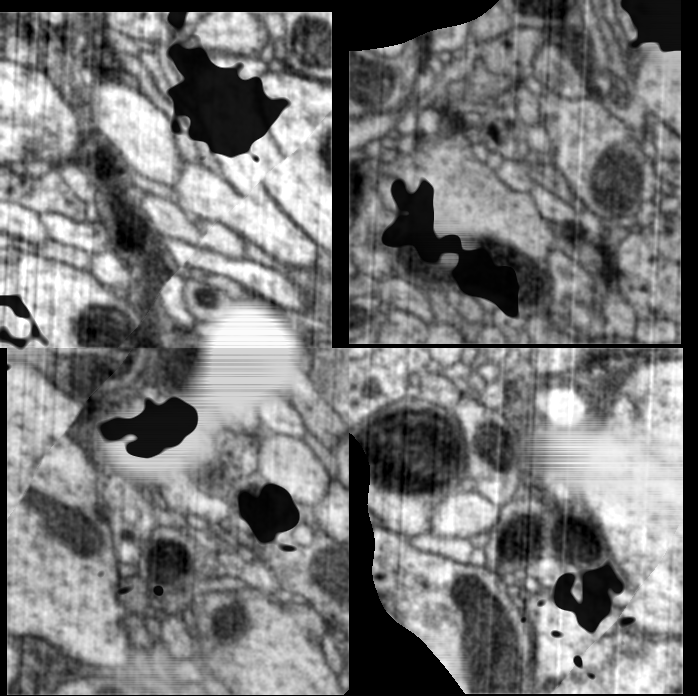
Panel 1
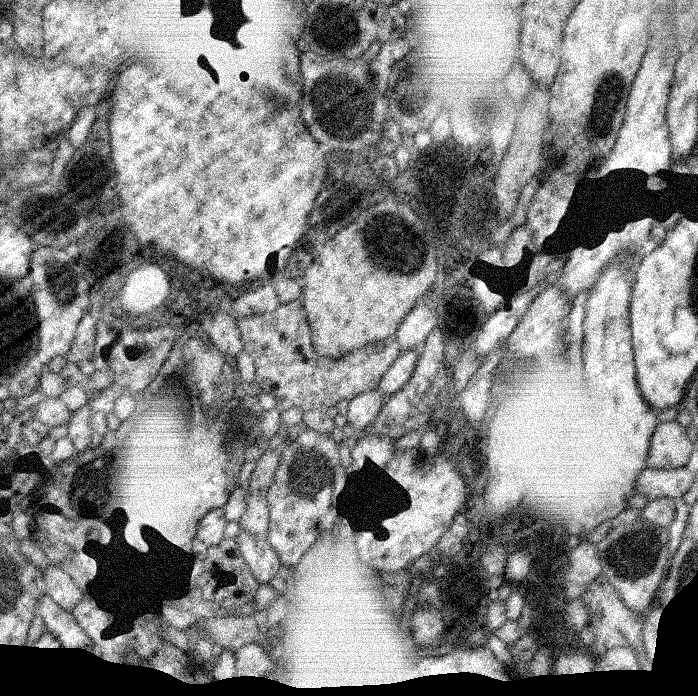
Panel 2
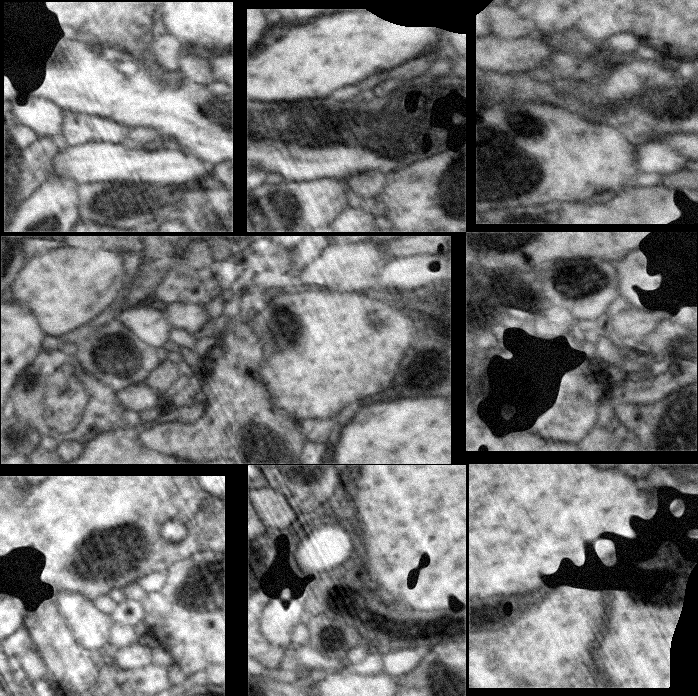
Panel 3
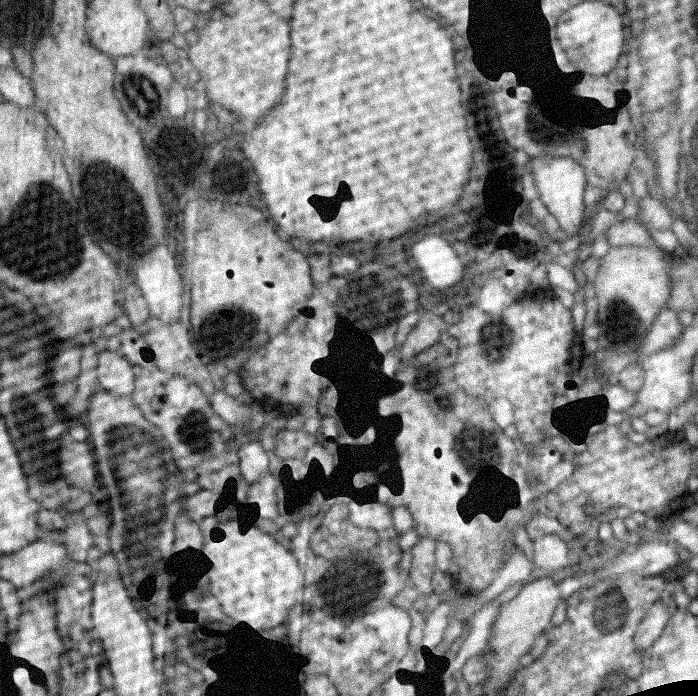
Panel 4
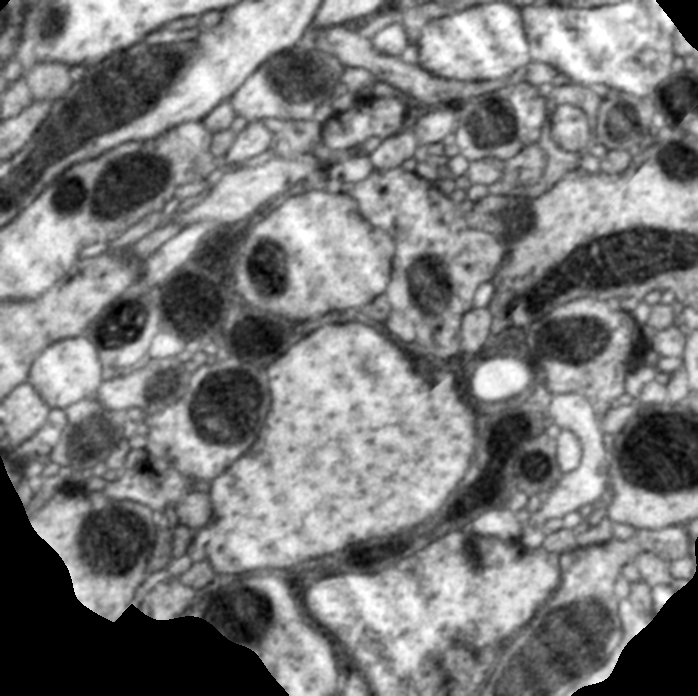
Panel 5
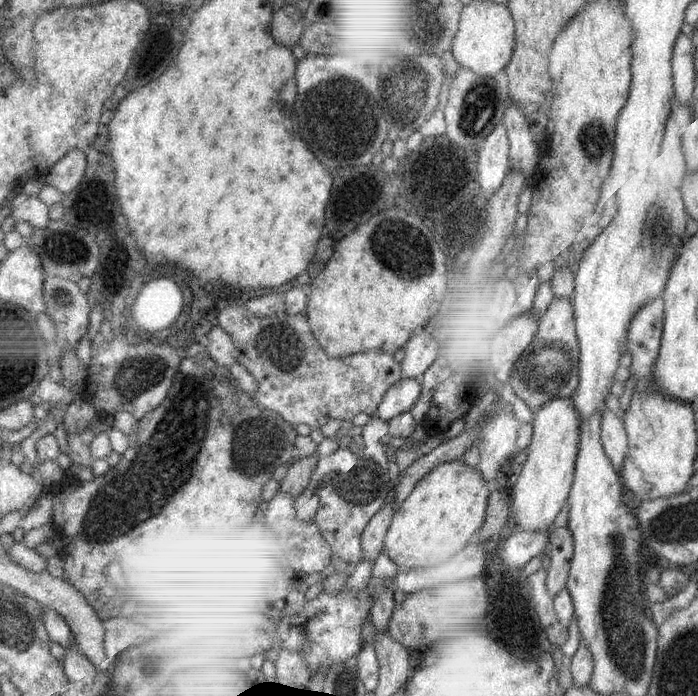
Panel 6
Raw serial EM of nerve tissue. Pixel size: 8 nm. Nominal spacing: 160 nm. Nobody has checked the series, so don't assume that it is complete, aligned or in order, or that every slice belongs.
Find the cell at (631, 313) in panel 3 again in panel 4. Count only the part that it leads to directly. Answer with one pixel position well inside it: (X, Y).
(161, 18)

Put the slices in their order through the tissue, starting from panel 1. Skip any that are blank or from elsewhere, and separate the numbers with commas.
1, 2, 6, 5, 3, 4

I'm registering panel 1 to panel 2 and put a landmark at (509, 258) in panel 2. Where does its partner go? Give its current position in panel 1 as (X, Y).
(184, 291)

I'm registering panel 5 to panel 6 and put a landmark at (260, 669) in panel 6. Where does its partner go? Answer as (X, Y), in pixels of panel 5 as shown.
(691, 54)

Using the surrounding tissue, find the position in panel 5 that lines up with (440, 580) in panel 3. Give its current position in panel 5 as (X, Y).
(409, 478)

